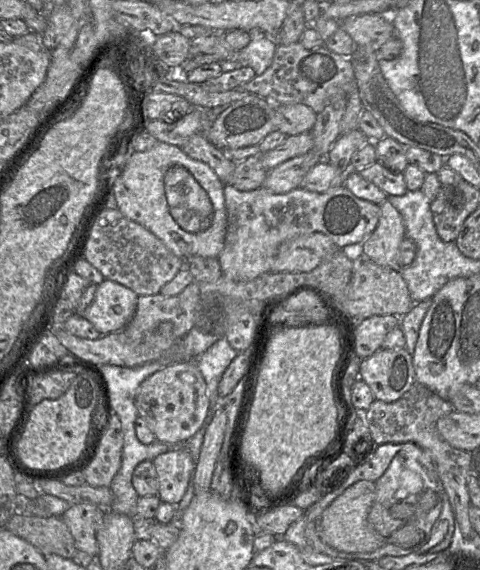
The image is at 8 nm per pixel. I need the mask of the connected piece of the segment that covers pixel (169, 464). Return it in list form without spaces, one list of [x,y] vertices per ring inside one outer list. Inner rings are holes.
[[[182,446],[156,456],[152,460],[158,477],[158,497],[161,503],[177,505],[193,477],[195,462]]]

